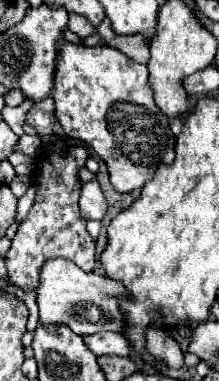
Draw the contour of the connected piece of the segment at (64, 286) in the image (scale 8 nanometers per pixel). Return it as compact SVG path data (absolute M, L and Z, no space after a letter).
M51 259L43 265L41 283L37 287L39 319L47 325L67 323L79 335L95 335L101 331L125 331L127 313L123 313L119 299L131 299L123 283L107 279L99 273L85 273L75 263L65 259Z

